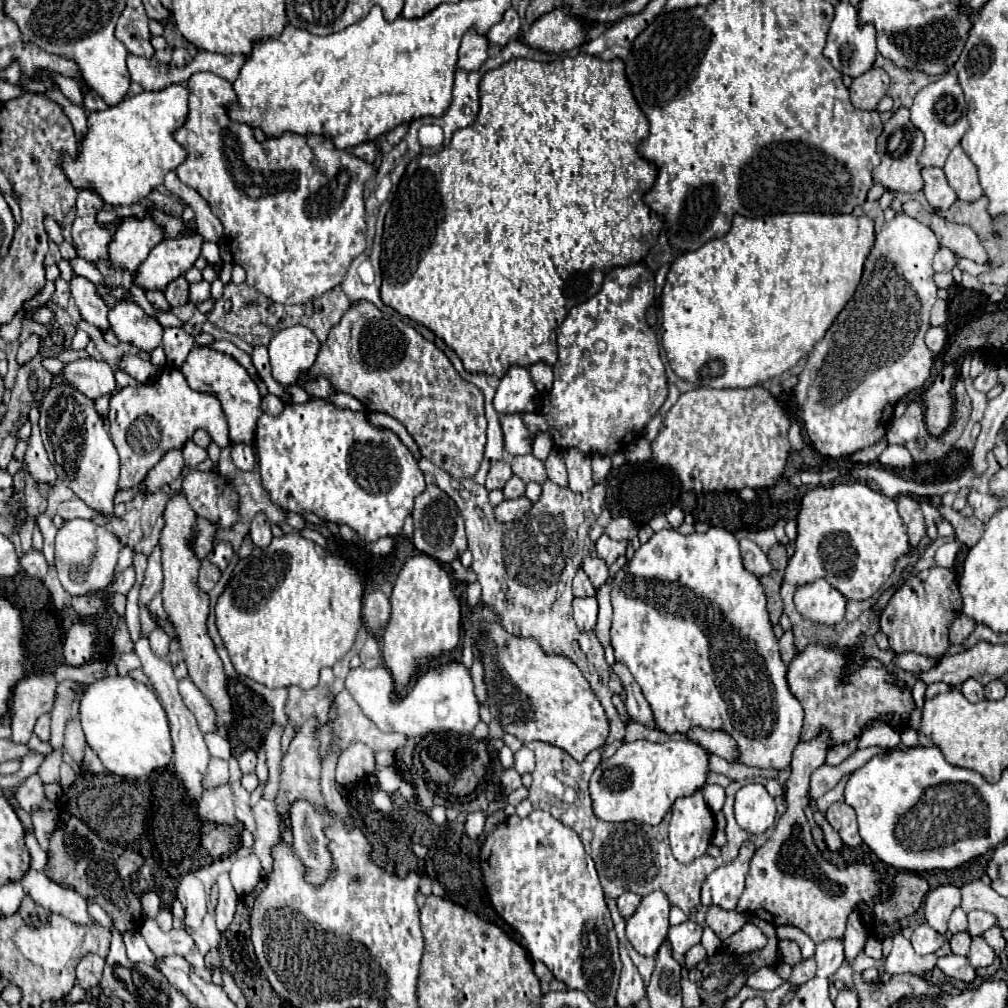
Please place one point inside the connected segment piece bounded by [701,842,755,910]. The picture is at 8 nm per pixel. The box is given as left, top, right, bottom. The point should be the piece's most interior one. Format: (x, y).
(722, 888)

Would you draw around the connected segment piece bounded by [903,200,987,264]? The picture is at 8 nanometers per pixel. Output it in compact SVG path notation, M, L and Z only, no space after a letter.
M907 200L903 204L903 212L909 214L911 218L915 218L915 220L927 224L935 232L935 236L939 238L939 244L945 246L945 248L949 248L953 254L971 258L977 264L987 264L987 252L981 246L977 234L969 226L949 222L949 220L937 216L935 212L925 210L915 200Z

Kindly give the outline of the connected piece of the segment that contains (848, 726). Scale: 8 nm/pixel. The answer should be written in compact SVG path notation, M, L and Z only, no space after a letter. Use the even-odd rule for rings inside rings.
M809 644L787 666L787 684L791 694L805 710L805 724L801 740L813 740L821 732L829 734L829 746L839 746L855 736L863 734L869 722L883 718L895 730L905 728L907 716L915 710L911 690L887 672L877 658L865 658L863 648L837 648ZM847 662L855 662L855 670L849 670Z

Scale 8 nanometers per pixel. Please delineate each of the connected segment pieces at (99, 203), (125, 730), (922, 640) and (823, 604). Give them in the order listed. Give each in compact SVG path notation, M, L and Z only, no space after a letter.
M81 188L77 196L77 216L73 222L73 244L77 254L95 264L97 260L109 260L109 242L115 236L119 222L105 226L97 222L97 214L105 208L101 196L91 188Z
M131 676L101 678L85 688L79 712L87 744L109 772L131 780L145 780L151 772L169 766L173 758L169 720L149 686L135 682Z
M935 566L909 576L905 584L893 594L881 612L881 630L887 634L891 648L897 654L915 652L931 658L943 658L949 648L949 626L961 614L961 594L955 574L947 568Z
M823 578L811 584L803 584L795 592L795 606L801 616L817 624L839 624L845 616L845 604L845 596Z

